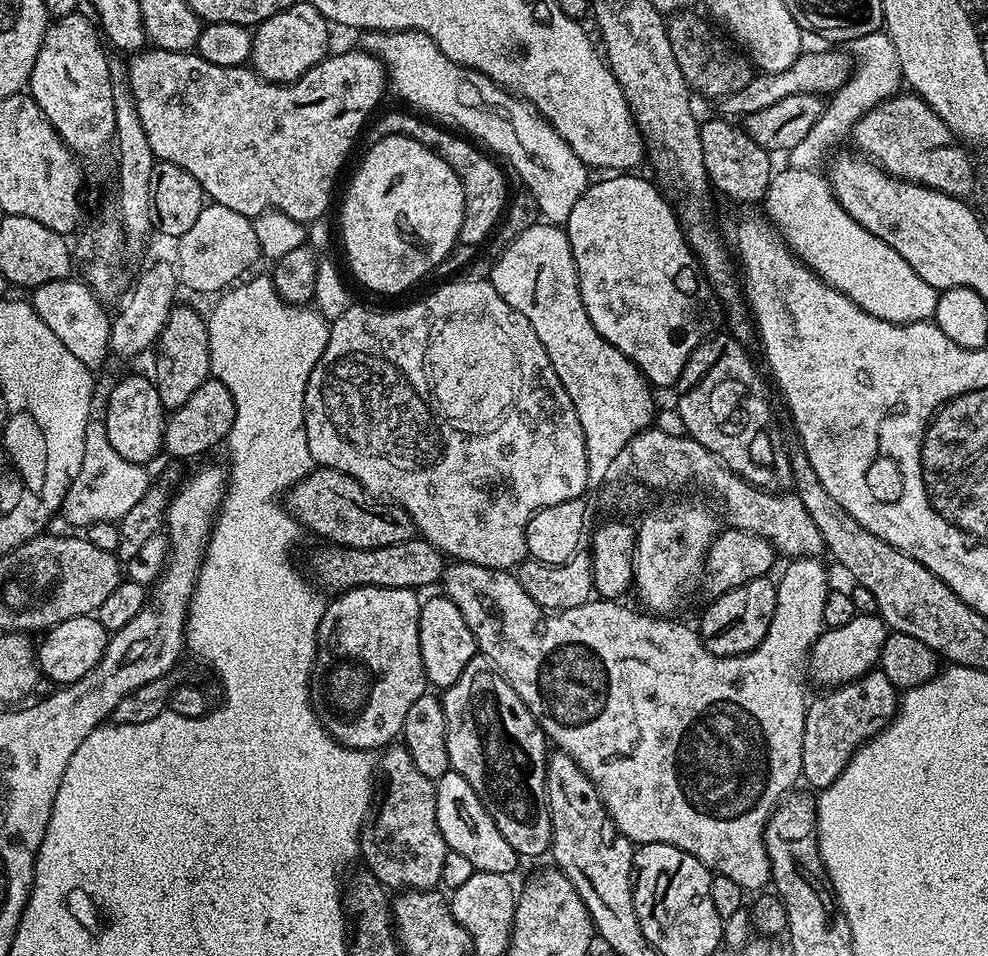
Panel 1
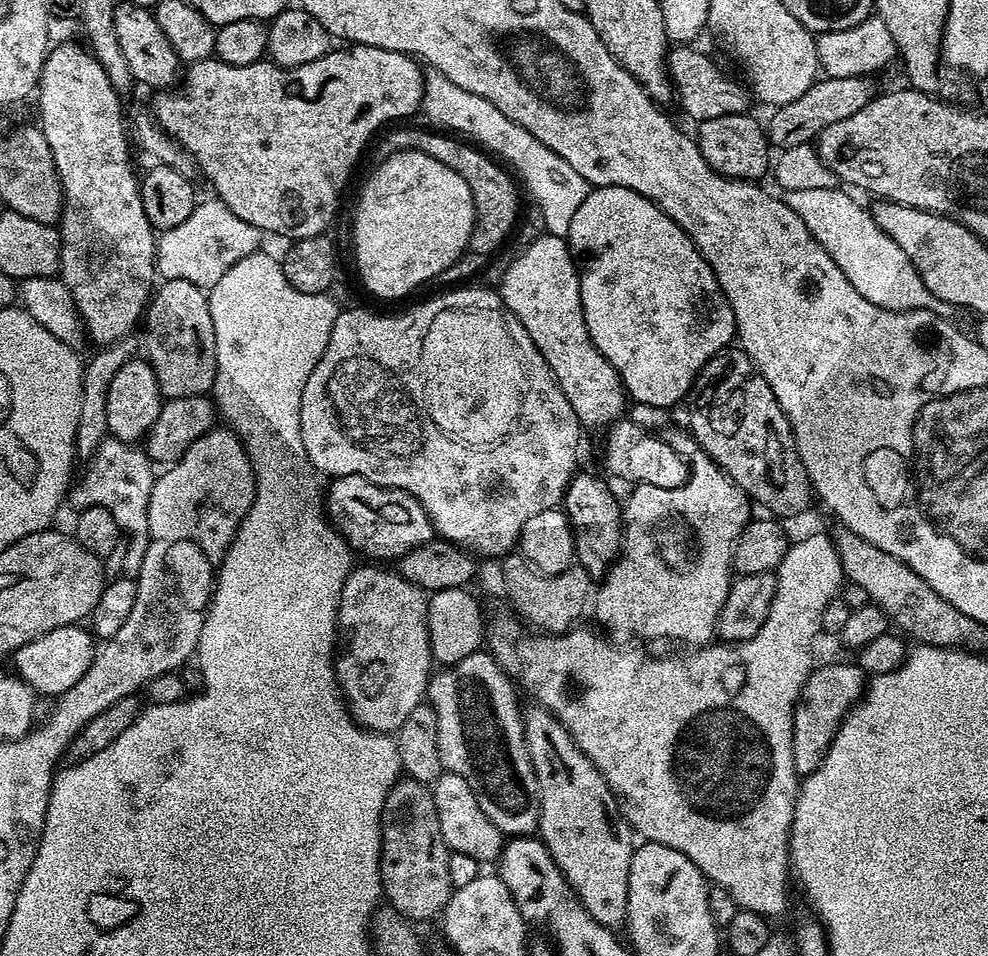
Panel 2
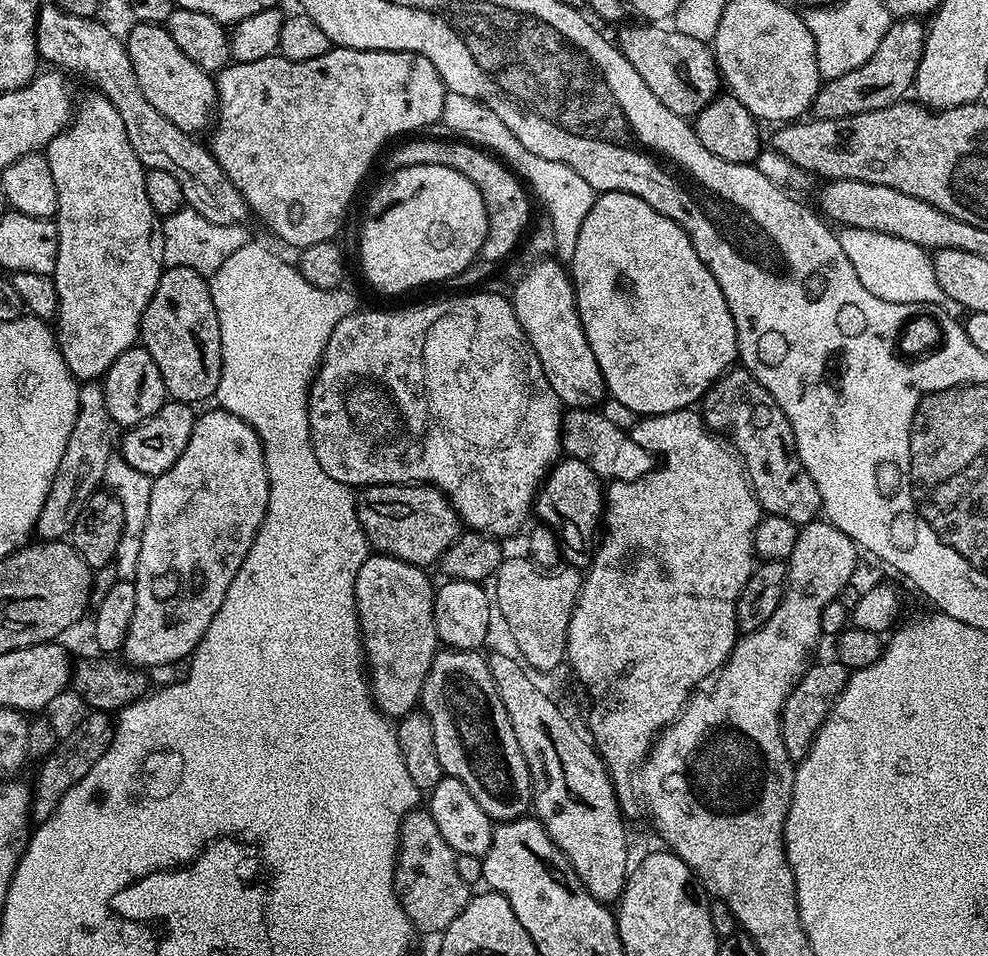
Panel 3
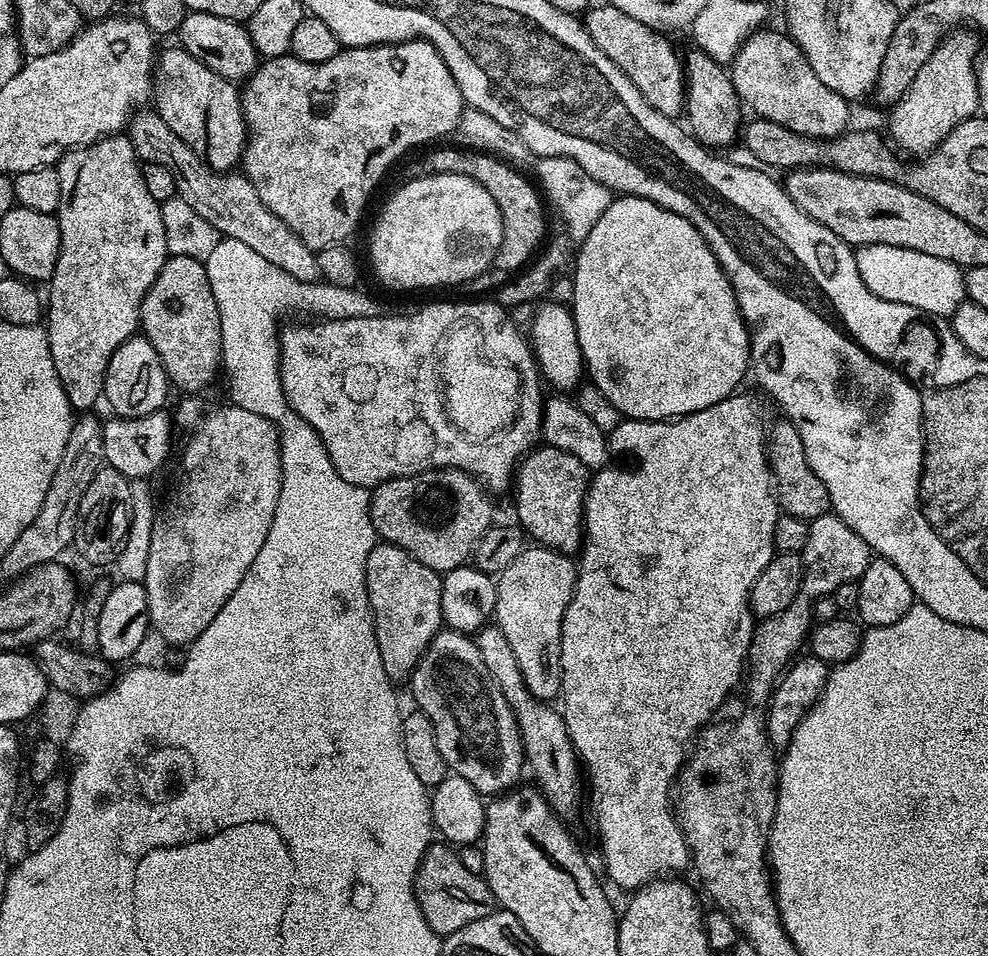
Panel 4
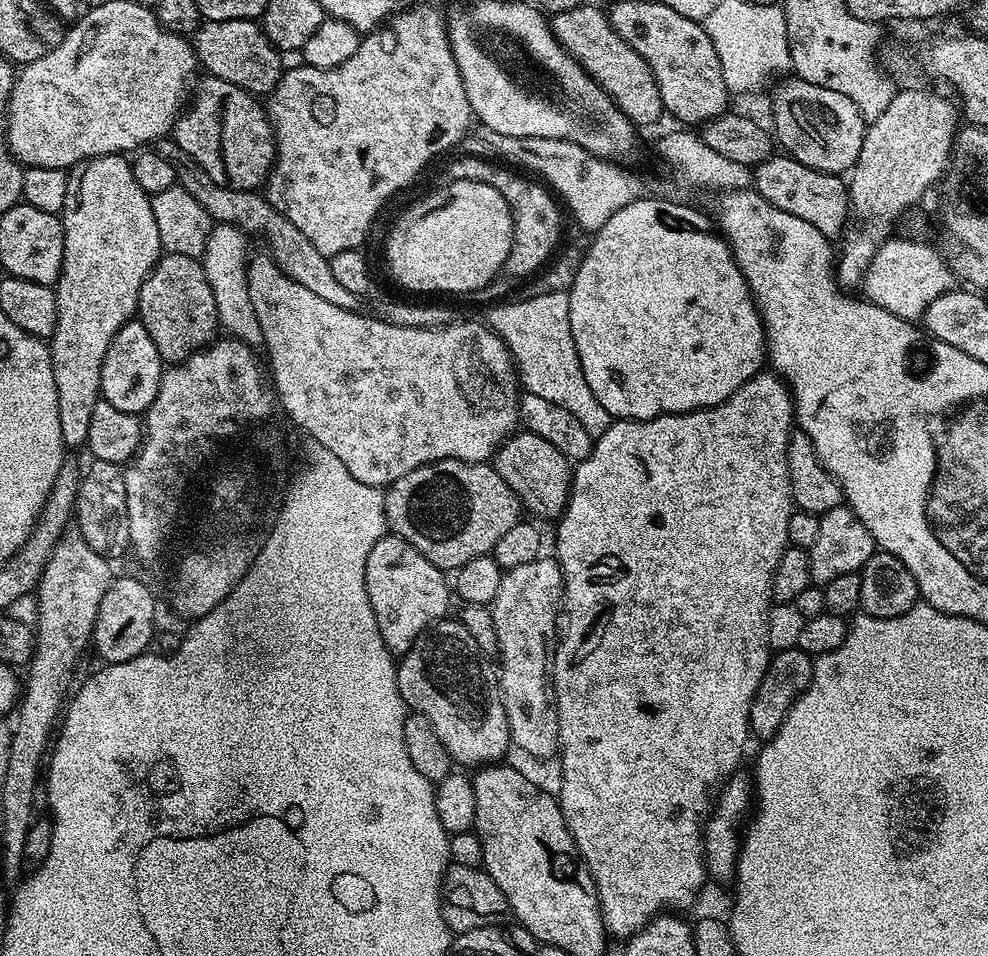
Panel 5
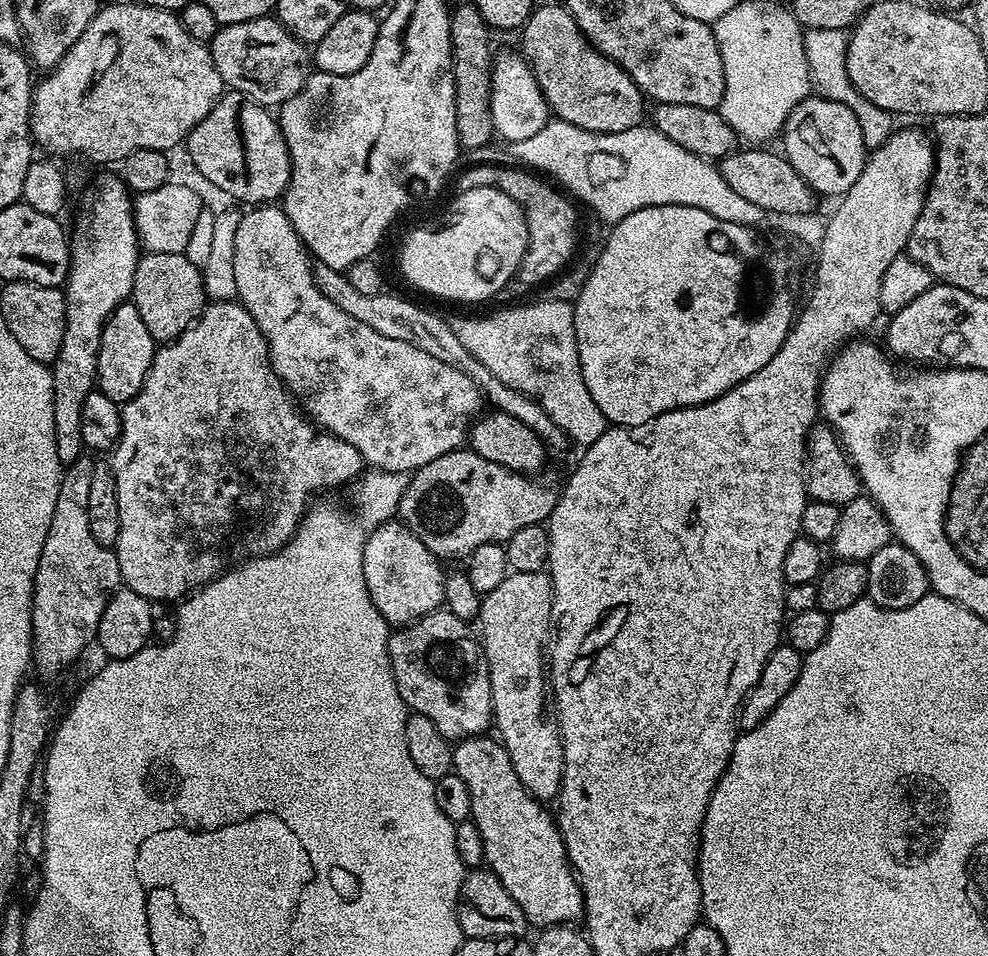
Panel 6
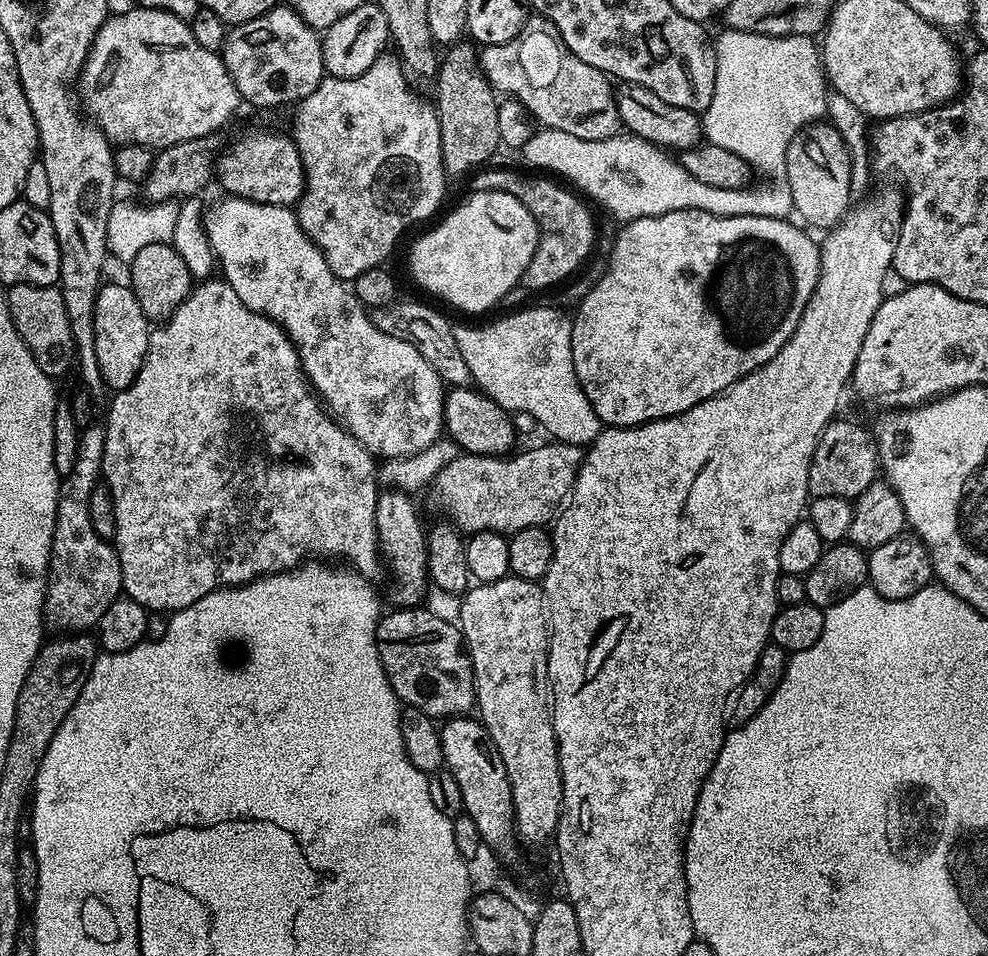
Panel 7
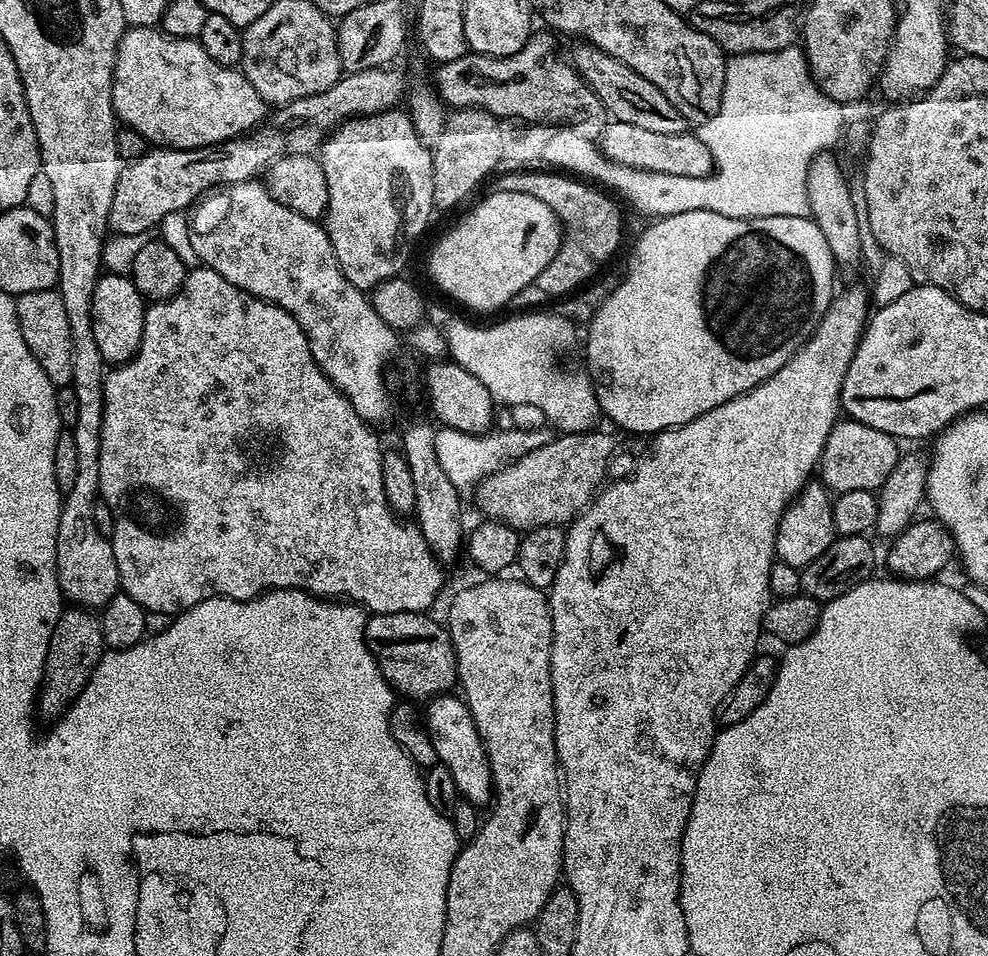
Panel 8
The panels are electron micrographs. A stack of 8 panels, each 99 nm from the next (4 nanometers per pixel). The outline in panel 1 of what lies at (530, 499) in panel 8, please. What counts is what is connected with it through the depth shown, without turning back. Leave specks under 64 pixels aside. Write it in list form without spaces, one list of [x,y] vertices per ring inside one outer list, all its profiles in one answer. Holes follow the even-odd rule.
[[[313,467],[309,476],[303,476],[286,493],[286,507],[307,531],[309,528],[332,546],[381,548],[394,546],[394,542],[406,542],[414,536],[408,511],[372,496],[355,478],[333,468]]]

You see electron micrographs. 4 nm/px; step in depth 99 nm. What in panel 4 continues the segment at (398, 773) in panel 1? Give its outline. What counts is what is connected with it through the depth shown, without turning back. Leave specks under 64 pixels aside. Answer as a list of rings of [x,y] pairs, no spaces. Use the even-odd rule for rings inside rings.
[[[444,842],[429,844],[426,854],[416,871],[414,894],[418,906],[422,910],[422,918],[426,918],[430,930],[434,930],[437,936],[441,938],[462,930],[462,926],[470,926],[470,922],[478,922],[478,918],[486,918],[486,914],[494,911],[492,891],[487,882],[484,881],[483,876],[470,874],[470,870],[466,870],[466,866],[462,866],[459,855]]]

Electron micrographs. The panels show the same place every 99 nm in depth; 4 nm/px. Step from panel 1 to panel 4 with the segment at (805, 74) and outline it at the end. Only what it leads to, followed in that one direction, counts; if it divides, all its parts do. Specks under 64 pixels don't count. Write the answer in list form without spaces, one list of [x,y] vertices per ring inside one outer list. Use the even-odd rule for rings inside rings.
[[[600,2],[600,5],[589,7],[582,23],[584,29],[594,40],[594,46],[638,86],[642,98],[658,110],[658,114],[676,118],[686,108],[686,64],[676,53],[676,48],[667,40],[667,35],[661,34],[657,29],[638,22],[638,18],[630,18],[630,14],[622,14],[614,6],[607,2]],[[588,16],[588,17],[587,17]]]

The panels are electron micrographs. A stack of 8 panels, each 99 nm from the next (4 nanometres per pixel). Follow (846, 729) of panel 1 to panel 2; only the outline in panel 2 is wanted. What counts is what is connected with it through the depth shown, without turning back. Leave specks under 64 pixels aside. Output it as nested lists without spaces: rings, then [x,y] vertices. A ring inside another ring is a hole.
[[[859,663],[824,664],[813,667],[800,691],[792,719],[792,749],[797,777],[809,776],[820,767],[840,724],[849,710],[860,702],[866,687],[866,674]]]

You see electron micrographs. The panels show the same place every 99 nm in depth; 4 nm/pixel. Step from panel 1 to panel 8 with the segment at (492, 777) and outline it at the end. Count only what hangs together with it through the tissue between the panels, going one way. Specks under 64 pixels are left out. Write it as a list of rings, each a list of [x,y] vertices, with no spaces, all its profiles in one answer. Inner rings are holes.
[[[403,612],[402,614],[372,614],[364,621],[364,637],[368,643],[368,649],[372,651],[372,657],[376,660],[376,664],[382,670],[382,674],[386,678],[386,682],[391,686],[393,693],[402,695],[412,702],[427,702],[434,696],[443,696],[451,693],[457,687],[458,681],[456,679],[456,651],[452,645],[452,640],[448,636],[447,627],[443,623],[440,624],[436,620],[431,620],[431,615],[422,612]]]

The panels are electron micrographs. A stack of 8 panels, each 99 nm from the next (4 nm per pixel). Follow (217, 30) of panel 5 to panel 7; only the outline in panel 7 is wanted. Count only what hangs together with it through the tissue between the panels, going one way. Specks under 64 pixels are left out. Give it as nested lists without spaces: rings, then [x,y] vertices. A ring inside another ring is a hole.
[[[277,6],[250,22],[229,27],[222,49],[222,59],[234,86],[247,103],[249,100],[256,108],[276,108],[279,104],[295,105],[326,79],[321,39],[321,33],[309,26],[293,8]]]

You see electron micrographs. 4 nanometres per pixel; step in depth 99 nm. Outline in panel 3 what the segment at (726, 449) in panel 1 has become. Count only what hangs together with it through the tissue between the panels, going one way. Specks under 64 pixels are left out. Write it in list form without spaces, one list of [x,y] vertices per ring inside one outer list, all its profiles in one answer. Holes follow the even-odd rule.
[[[733,367],[713,384],[702,401],[702,415],[704,423],[713,432],[723,434],[730,441],[736,455],[743,463],[748,483],[752,486],[752,493],[756,495],[756,500],[767,515],[790,518],[790,522],[794,522],[798,526],[811,524],[821,515],[818,486],[814,486],[814,478],[810,478],[806,466],[802,466],[802,458],[798,458],[796,439],[790,430],[790,422],[786,418],[786,414],[782,414],[778,402],[774,402],[774,398],[770,394],[770,390],[766,390],[766,386],[762,386],[762,382],[755,380],[747,368]]]

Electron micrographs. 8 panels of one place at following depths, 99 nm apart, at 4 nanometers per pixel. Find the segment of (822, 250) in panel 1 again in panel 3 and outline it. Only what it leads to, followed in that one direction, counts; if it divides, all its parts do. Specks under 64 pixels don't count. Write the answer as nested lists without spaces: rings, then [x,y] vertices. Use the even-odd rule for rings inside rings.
[[[841,227],[838,235],[842,250],[846,250],[846,258],[850,258],[850,266],[854,266],[858,274],[858,282],[862,282],[870,294],[899,304],[939,304],[946,314],[961,315],[960,304],[948,299],[942,286],[938,286],[936,265],[925,249],[876,230]]]

